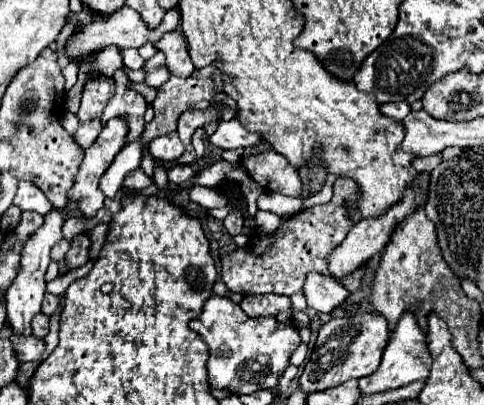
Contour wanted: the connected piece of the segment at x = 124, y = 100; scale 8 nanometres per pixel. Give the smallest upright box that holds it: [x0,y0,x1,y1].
[101,69,147,143]

